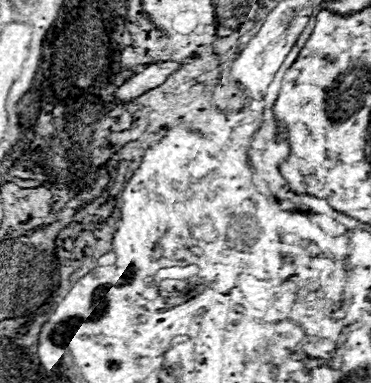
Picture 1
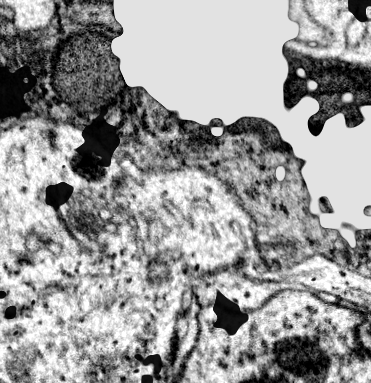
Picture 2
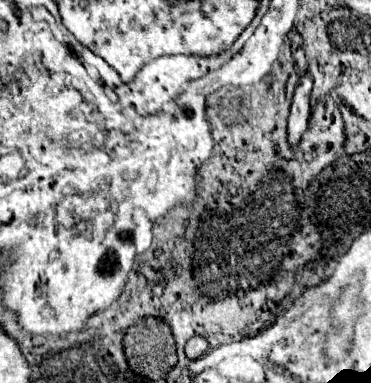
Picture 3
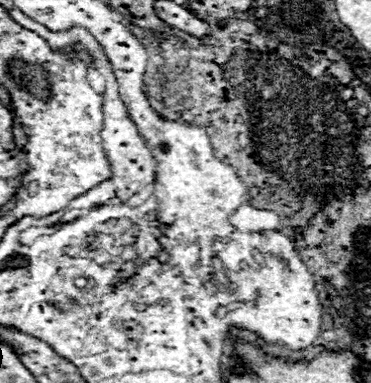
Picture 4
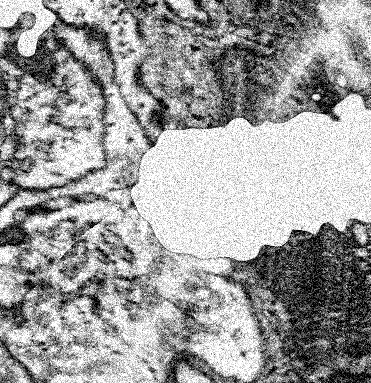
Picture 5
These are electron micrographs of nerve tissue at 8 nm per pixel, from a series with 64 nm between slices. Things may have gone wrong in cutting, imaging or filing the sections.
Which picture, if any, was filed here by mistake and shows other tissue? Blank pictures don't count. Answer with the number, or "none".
none

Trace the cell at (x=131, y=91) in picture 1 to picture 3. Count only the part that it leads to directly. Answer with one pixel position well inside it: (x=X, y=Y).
(x=297, y=118)

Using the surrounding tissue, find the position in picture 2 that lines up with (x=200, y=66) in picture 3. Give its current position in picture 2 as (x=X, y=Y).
(x=277, y=292)

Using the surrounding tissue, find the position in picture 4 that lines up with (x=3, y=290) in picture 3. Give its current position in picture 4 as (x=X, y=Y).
(x=273, y=364)

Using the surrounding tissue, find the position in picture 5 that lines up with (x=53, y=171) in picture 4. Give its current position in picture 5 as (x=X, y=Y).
(x=45, y=157)

